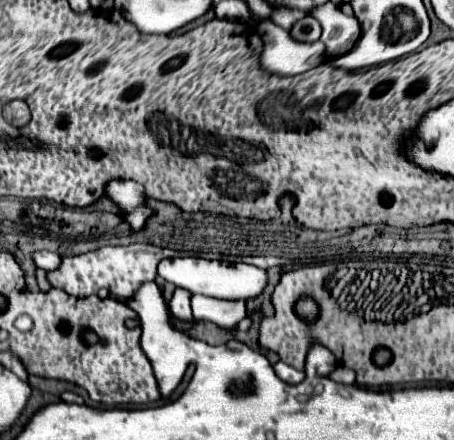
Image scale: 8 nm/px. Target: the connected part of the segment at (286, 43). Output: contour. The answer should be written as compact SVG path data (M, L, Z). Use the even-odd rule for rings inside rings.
M265 20L265 30L259 30L259 36L265 42L261 66L267 68L271 74L295 76L327 62L321 40L313 44L297 42L289 36L287 30L279 28L271 20Z

